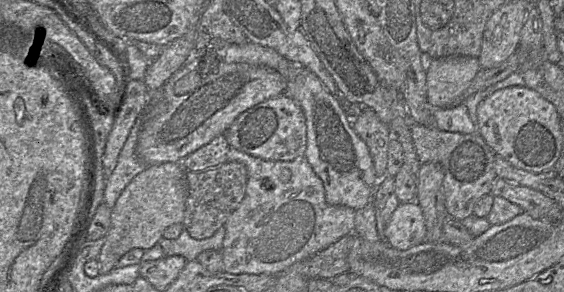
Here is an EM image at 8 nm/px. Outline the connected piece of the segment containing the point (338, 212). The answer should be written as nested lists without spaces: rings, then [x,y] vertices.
[[[229,147],[226,161],[240,162],[247,169],[243,200],[224,226],[209,238],[194,239],[185,228],[176,239],[162,237],[158,244],[165,256],[180,255],[192,261],[201,252],[215,249],[223,254],[224,272],[279,275],[294,263],[304,261],[342,237],[353,234],[356,211],[326,202],[323,182],[304,156],[293,161],[266,161]]]

